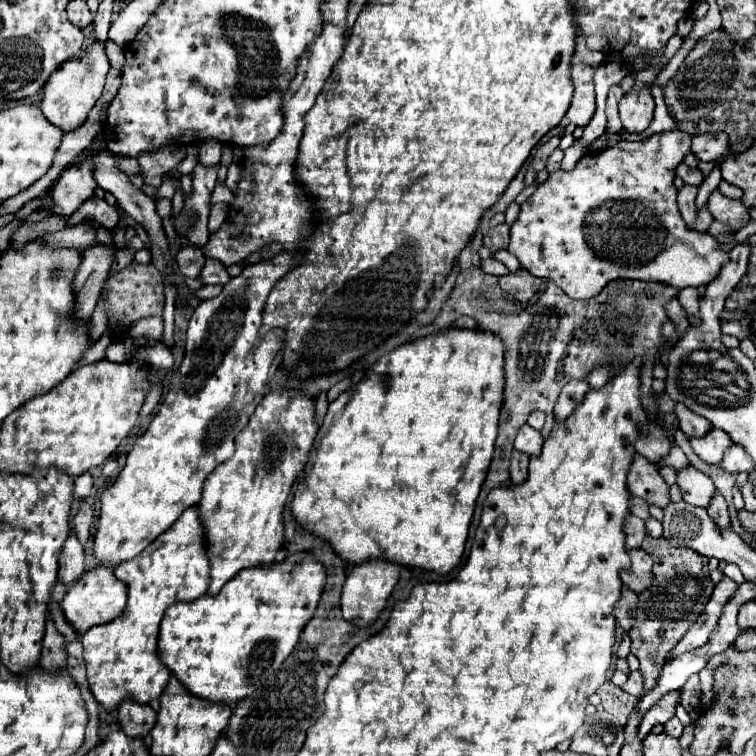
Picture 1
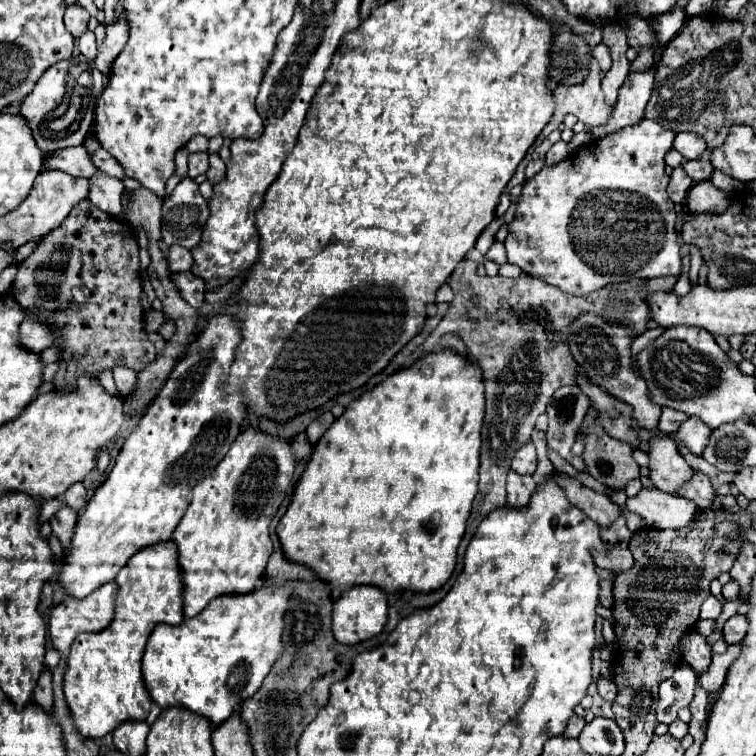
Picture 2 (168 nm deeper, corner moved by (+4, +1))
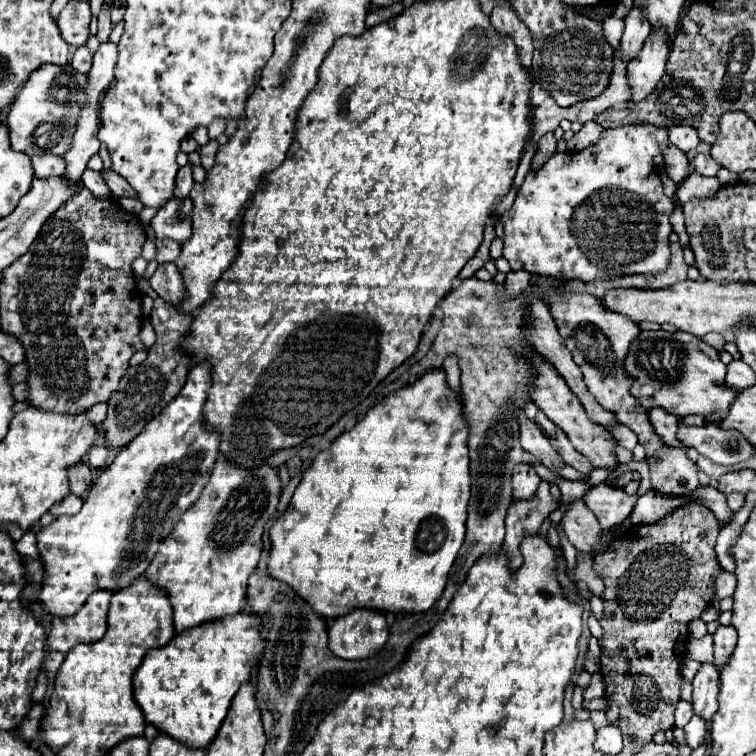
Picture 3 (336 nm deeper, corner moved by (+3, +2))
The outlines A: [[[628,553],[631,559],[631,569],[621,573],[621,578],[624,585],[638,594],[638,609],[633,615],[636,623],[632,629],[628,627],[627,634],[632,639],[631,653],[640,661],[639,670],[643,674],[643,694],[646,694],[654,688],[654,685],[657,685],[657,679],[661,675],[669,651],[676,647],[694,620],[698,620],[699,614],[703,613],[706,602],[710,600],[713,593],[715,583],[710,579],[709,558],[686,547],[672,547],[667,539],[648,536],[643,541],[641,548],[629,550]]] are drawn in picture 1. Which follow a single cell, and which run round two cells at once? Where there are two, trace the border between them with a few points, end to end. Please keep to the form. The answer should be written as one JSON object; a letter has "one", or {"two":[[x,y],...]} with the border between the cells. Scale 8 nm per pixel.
{"A":{"two":[[640,548],[651,556],[654,578],[651,585],[638,594]]}}

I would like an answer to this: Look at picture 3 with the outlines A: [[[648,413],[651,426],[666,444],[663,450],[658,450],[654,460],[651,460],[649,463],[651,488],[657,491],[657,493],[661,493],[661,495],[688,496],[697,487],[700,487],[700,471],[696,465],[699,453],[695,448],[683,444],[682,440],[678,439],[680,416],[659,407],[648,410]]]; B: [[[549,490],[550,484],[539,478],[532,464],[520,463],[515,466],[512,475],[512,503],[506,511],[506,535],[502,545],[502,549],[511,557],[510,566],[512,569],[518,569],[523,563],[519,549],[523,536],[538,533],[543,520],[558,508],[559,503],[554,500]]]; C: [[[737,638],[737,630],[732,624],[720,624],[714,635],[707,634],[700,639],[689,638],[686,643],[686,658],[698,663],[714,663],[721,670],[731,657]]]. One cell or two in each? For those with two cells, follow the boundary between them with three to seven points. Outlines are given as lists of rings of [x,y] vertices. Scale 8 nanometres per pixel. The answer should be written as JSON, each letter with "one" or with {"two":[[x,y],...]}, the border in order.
{"A":{"two":[[666,446],[675,446],[681,449],[695,462]]},"B":{"two":[[542,481],[530,498],[512,500]]},"C":{"two":[[712,635],[714,646],[712,662]]}}

